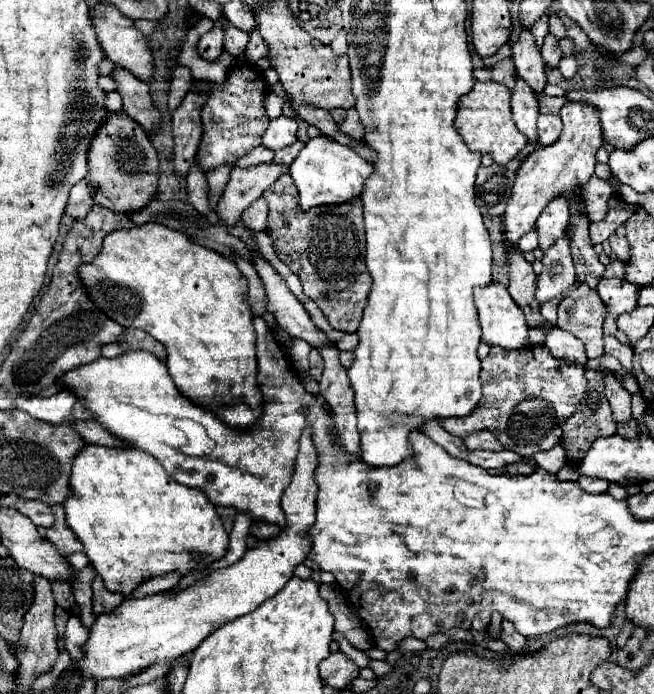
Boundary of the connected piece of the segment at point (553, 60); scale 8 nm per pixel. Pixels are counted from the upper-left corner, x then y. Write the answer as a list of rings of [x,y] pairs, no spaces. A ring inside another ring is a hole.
[[[553,34],[545,36],[545,42],[541,46],[541,56],[549,66],[557,66],[561,60],[561,48],[559,48],[559,40]]]

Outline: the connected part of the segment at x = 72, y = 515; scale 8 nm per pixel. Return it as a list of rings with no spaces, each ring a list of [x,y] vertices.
[[[85,444],[73,458],[69,492],[71,494],[63,500],[65,522],[83,542],[83,552],[89,556],[91,566],[105,580],[105,588],[111,592],[121,592],[127,596],[143,580],[173,570],[185,576],[195,568],[203,568],[223,558],[227,550],[229,536],[215,512],[215,506],[211,500],[207,500],[207,494],[199,492],[199,488],[187,488],[171,480],[161,464],[141,450]]]

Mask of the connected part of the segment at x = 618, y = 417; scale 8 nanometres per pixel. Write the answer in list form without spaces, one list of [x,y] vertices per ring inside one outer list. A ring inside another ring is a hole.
[[[605,370],[605,396],[611,404],[615,422],[619,426],[627,424],[627,420],[631,420],[631,394],[615,380],[613,372]]]

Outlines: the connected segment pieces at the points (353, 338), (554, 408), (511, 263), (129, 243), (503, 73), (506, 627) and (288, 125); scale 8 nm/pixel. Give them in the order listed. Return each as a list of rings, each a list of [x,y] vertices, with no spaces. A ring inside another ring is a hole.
[[[353,332],[353,334],[345,334],[341,340],[335,342],[335,346],[339,346],[339,350],[351,350],[351,352],[357,348],[357,344],[359,344],[359,336],[357,336],[357,332]]]
[[[491,346],[491,354],[481,360],[483,398],[469,416],[439,420],[453,436],[465,440],[473,432],[489,430],[503,448],[523,458],[533,458],[541,450],[551,450],[563,434],[565,420],[579,408],[587,390],[585,368],[555,360],[547,346],[529,346],[521,350],[505,350]]]
[[[505,242],[505,256],[507,256],[507,268],[509,268],[509,294],[511,298],[521,306],[525,312],[529,326],[541,326],[543,318],[539,314],[539,306],[535,302],[535,272],[531,262],[525,260],[523,252]]]
[[[141,224],[141,226],[133,226],[129,230],[115,230],[115,232],[109,232],[103,240],[103,248],[101,252],[93,258],[93,262],[89,264],[81,264],[79,266],[79,278],[87,290],[87,296],[93,300],[93,304],[103,310],[111,320],[115,320],[117,324],[125,326],[125,328],[141,328],[145,330],[147,334],[151,334],[153,338],[157,338],[165,350],[167,350],[167,368],[169,368],[169,374],[175,382],[175,386],[191,400],[199,400],[199,404],[203,406],[209,406],[211,410],[219,412],[221,410],[221,418],[223,422],[227,422],[231,428],[247,428],[251,426],[253,422],[259,420],[261,416],[261,392],[259,392],[259,384],[255,380],[257,376],[257,360],[255,360],[255,330],[253,330],[253,314],[251,314],[251,308],[249,308],[249,302],[247,302],[247,280],[243,278],[243,274],[239,272],[237,264],[233,260],[227,260],[225,256],[209,250],[209,248],[203,248],[203,246],[197,246],[193,244],[185,234],[181,232],[175,232],[171,228],[163,228],[159,224]]]
[[[505,58],[501,62],[497,62],[493,68],[491,68],[491,74],[495,76],[495,80],[499,84],[505,84],[509,90],[515,88],[515,82],[517,82],[517,74],[515,74],[515,62],[513,58]]]
[[[503,620],[503,622],[501,622],[499,638],[501,638],[511,650],[523,650],[523,648],[525,648],[525,636],[521,636],[509,620]]]
[[[279,116],[271,120],[267,132],[263,134],[263,146],[269,150],[281,150],[297,142],[297,122],[287,116]]]

